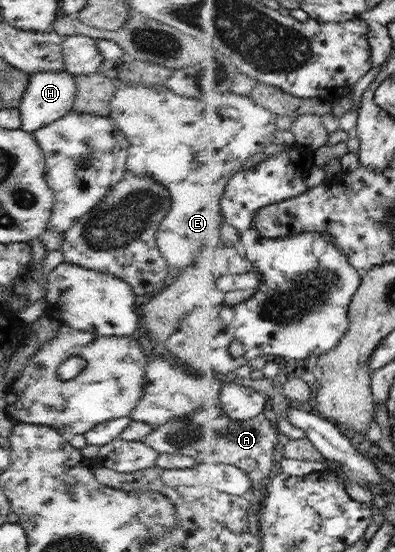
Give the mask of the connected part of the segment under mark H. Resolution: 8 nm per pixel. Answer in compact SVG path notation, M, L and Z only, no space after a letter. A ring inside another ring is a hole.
M67 71L30 75L19 107L22 130L33 133L56 123L73 110L75 96L76 81Z

